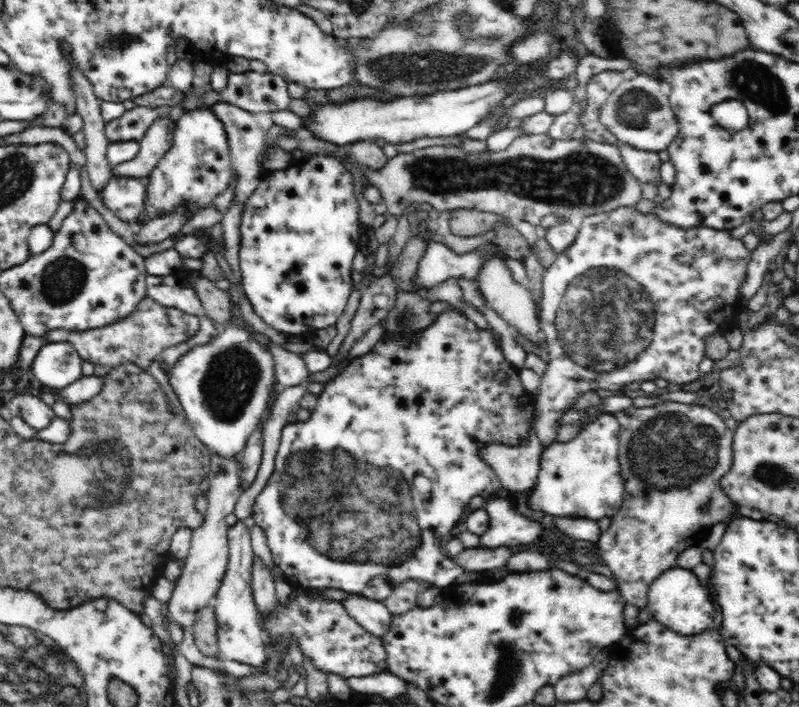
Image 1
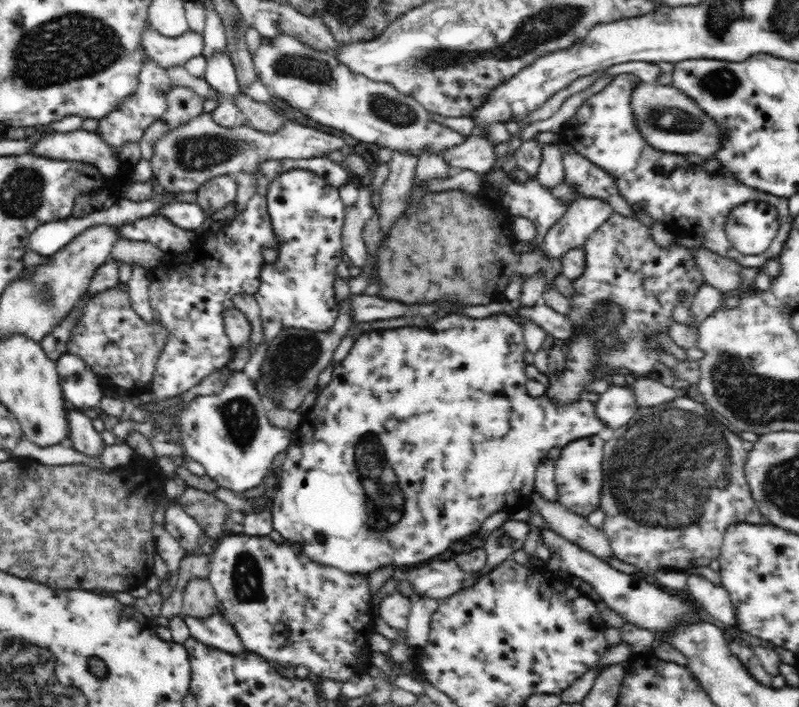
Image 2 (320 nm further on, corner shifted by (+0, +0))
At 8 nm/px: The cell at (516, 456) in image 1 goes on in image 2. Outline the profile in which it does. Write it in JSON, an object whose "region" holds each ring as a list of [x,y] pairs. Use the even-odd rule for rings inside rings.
{"region":[[[532,490],[528,503],[533,503],[545,518],[549,528],[562,535],[566,540],[589,550],[594,556],[608,563],[613,557],[608,536],[602,529],[592,526],[583,516],[566,510],[559,501],[548,502]]]}

